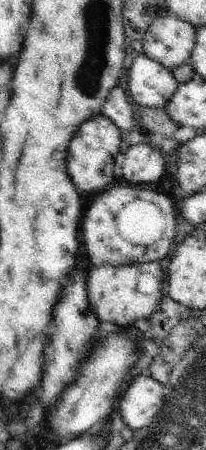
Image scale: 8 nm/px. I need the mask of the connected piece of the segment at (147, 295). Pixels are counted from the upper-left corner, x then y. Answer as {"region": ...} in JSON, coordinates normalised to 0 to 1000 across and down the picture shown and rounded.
{"region":[[[772,582],[650,584],[646,589],[442,591],[422,602],[417,644],[432,682],[451,687],[481,718],[549,718],[573,729],[646,727],[660,713],[723,709],[772,682],[791,660],[791,598]]]}

